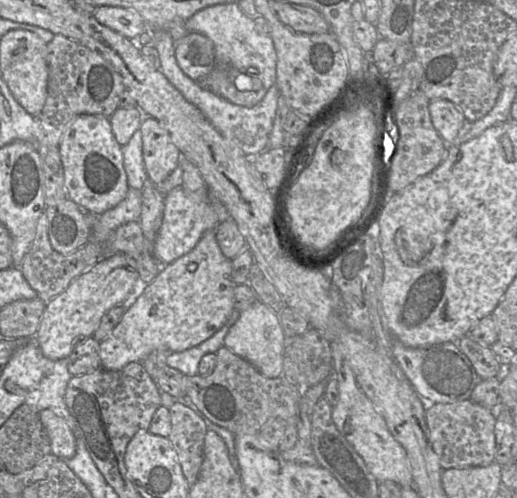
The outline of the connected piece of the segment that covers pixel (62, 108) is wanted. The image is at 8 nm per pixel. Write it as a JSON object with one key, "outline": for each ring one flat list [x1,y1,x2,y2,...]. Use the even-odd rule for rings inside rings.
{"outline":[[55,34,46,45,46,63,47,96,42,109,33,116,33,134,39,146,59,146,65,129,79,115,110,117,119,107,125,85,121,75,99,52]]}

